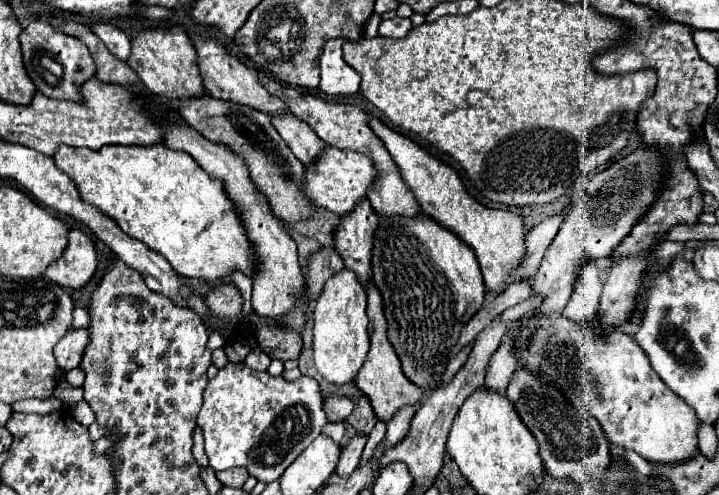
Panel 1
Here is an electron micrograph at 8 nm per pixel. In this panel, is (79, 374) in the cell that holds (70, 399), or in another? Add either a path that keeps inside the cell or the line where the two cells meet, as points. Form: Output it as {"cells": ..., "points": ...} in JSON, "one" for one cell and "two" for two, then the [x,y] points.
{"cells":"two","points":[[63,378],[65,382],[69,383],[69,385],[72,385],[76,388],[83,388]]}

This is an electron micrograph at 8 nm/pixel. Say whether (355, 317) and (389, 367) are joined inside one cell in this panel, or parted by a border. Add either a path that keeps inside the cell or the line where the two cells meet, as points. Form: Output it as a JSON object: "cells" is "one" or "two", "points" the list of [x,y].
{"cells":"two","points":[[354,382],[370,349],[365,285]]}

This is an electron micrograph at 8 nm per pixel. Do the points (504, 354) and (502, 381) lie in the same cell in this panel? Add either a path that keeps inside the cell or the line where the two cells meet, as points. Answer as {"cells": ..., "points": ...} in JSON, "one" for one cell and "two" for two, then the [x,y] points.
{"cells":"one","points":[[500,368]]}

